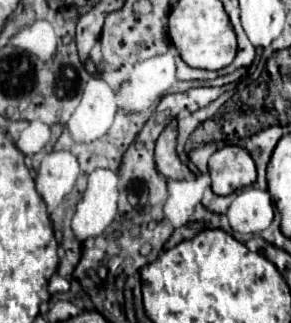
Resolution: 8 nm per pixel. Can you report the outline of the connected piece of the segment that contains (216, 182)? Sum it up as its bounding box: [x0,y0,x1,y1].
[209,146,257,196]

